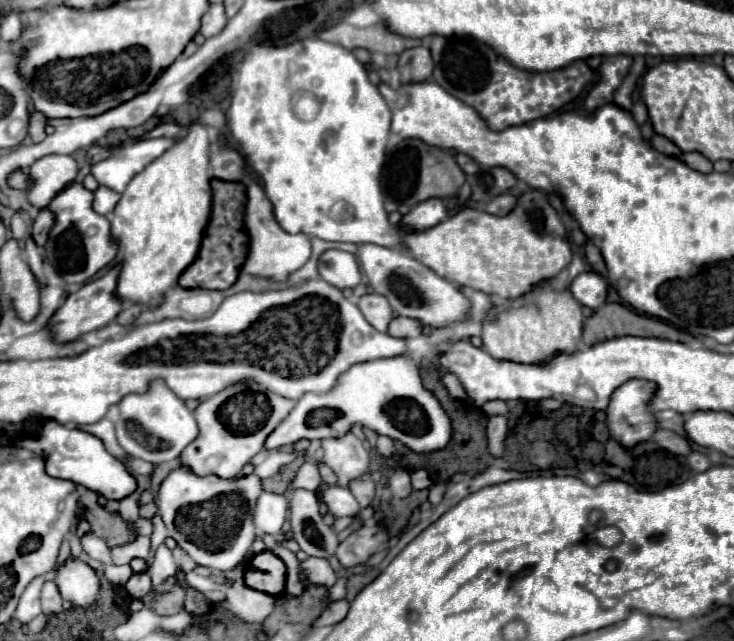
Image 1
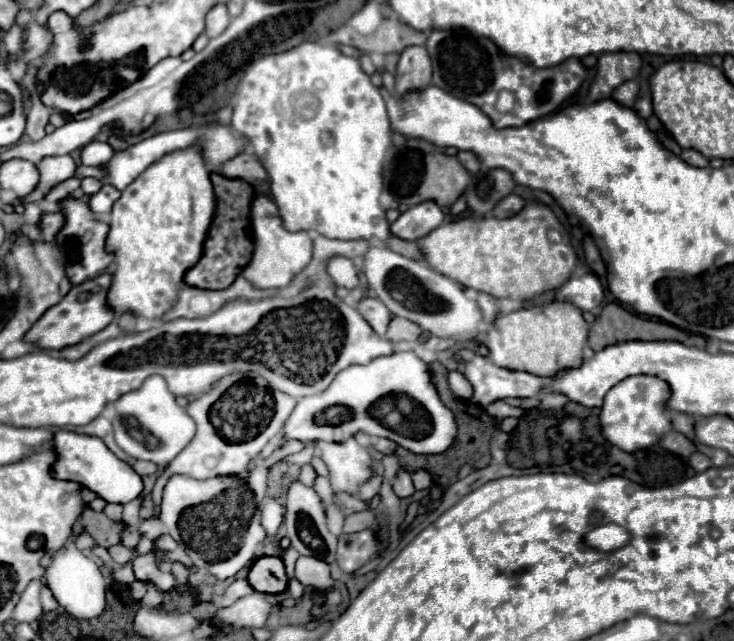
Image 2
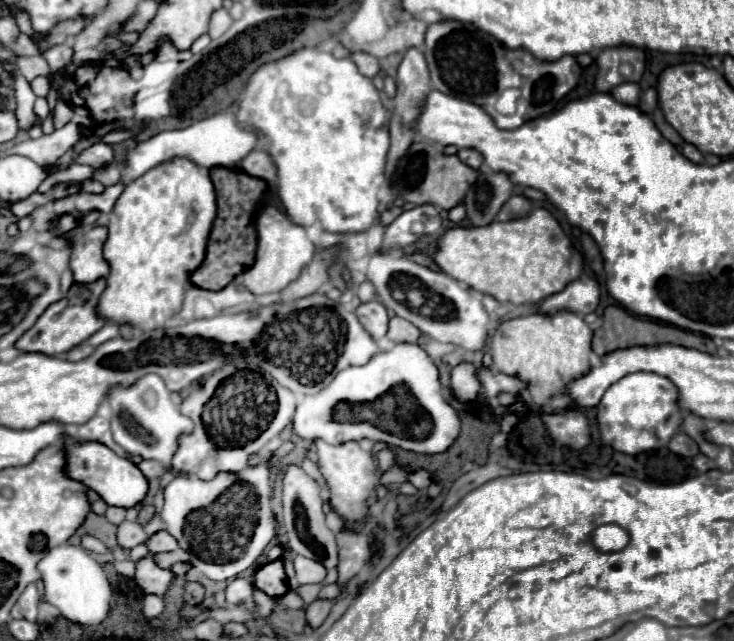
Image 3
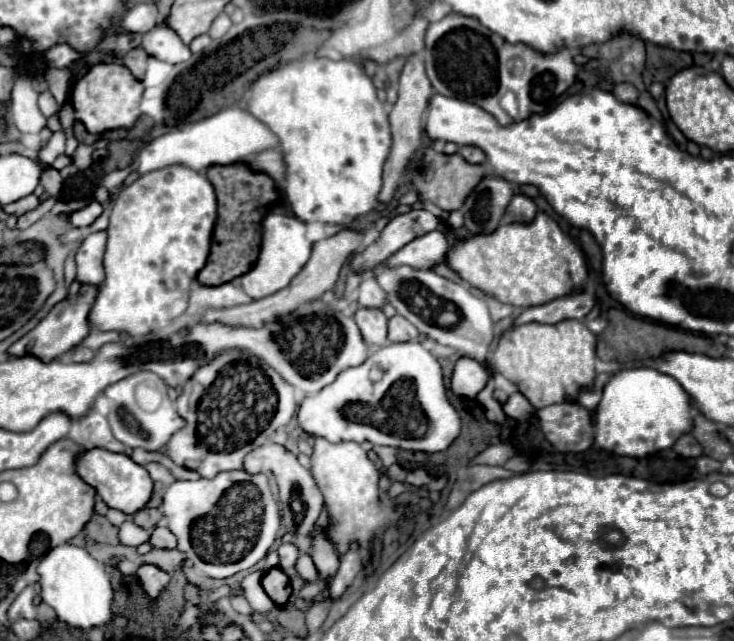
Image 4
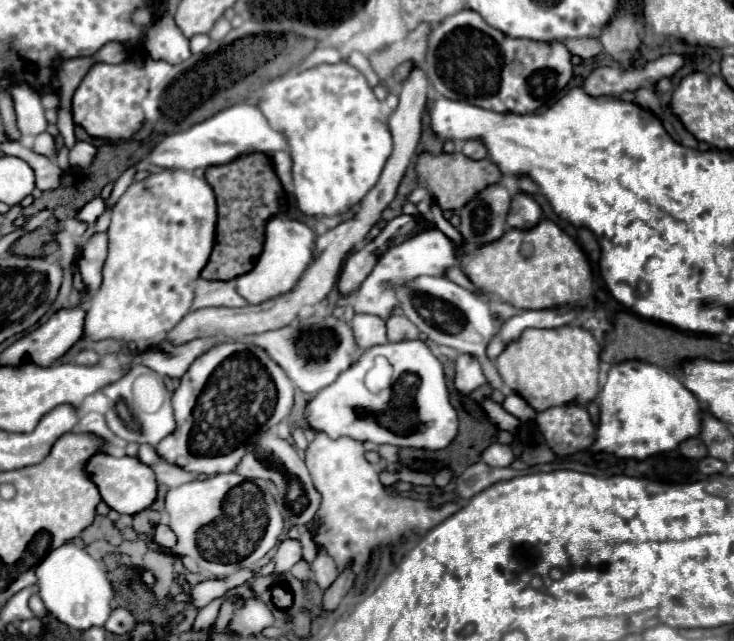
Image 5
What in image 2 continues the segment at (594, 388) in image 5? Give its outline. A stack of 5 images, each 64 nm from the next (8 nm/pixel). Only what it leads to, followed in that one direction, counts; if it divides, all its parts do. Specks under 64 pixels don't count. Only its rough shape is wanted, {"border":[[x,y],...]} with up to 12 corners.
{"border":[[550,300],[498,316],[496,366],[552,378],[582,366],[588,322]]}

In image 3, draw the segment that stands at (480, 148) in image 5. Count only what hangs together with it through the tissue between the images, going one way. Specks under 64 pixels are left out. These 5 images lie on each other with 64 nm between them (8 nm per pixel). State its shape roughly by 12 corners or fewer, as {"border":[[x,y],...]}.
{"border":[[472,148],[458,150],[458,158],[478,170],[482,154]]}

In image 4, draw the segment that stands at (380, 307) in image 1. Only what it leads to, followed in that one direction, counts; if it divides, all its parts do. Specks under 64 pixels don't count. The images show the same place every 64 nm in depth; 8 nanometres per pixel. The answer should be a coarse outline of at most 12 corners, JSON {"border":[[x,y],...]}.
{"border":[[358,310],[354,320],[370,346],[386,342],[382,310]]}

